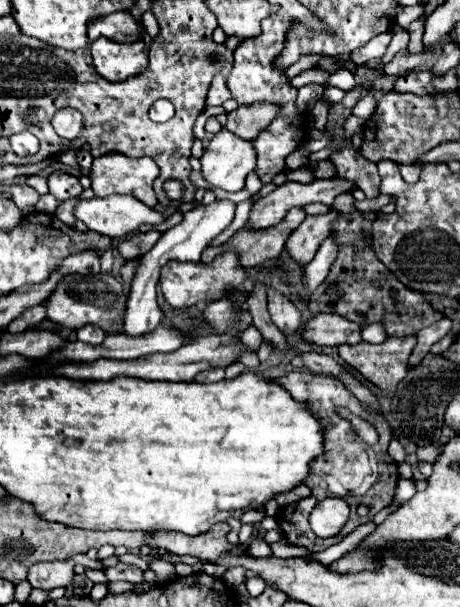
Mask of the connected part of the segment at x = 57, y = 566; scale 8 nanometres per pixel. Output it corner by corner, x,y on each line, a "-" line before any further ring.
77,554
69,560
65,560
65,562
33,564
29,568
27,580
33,588
41,588
41,590
51,590
51,588
57,588
57,586
69,586
73,582
73,576
75,576
75,572
73,572
75,564
101,571
106,568
99,560
91,560
86,554

